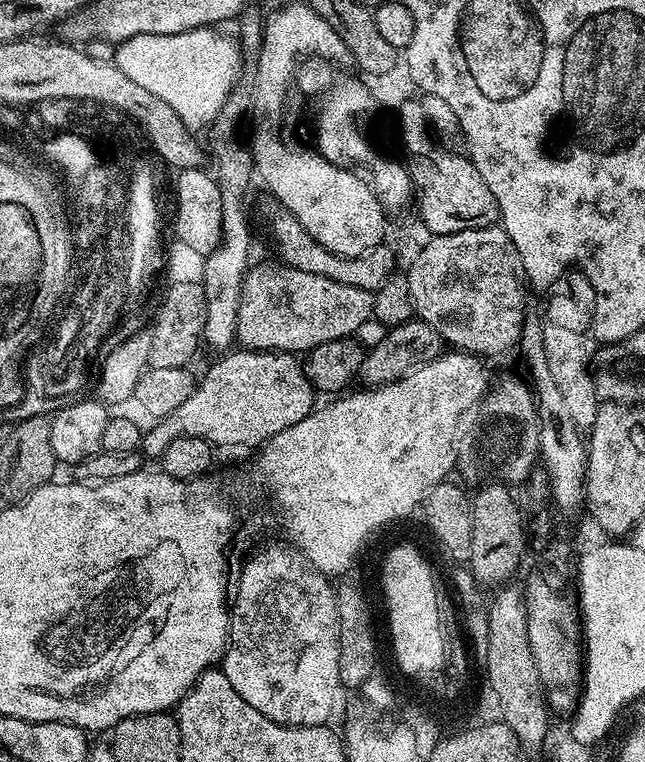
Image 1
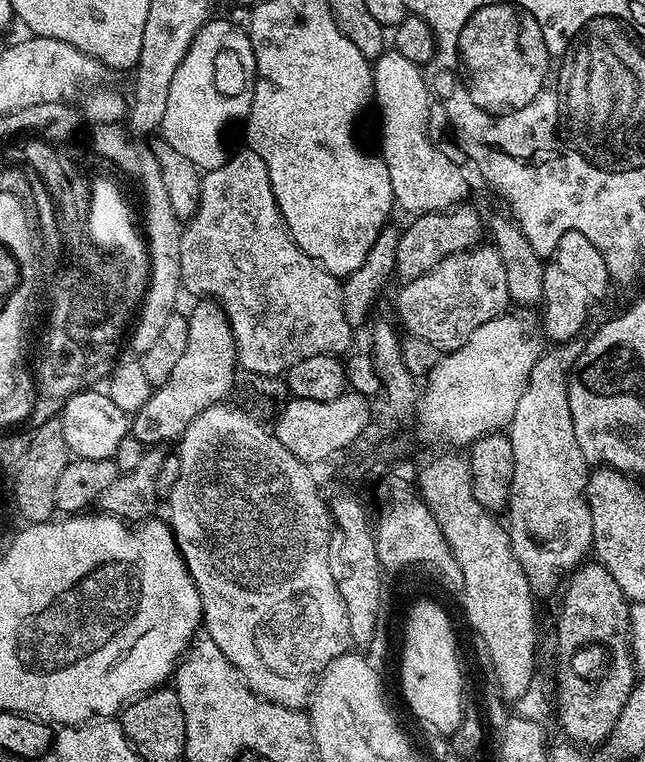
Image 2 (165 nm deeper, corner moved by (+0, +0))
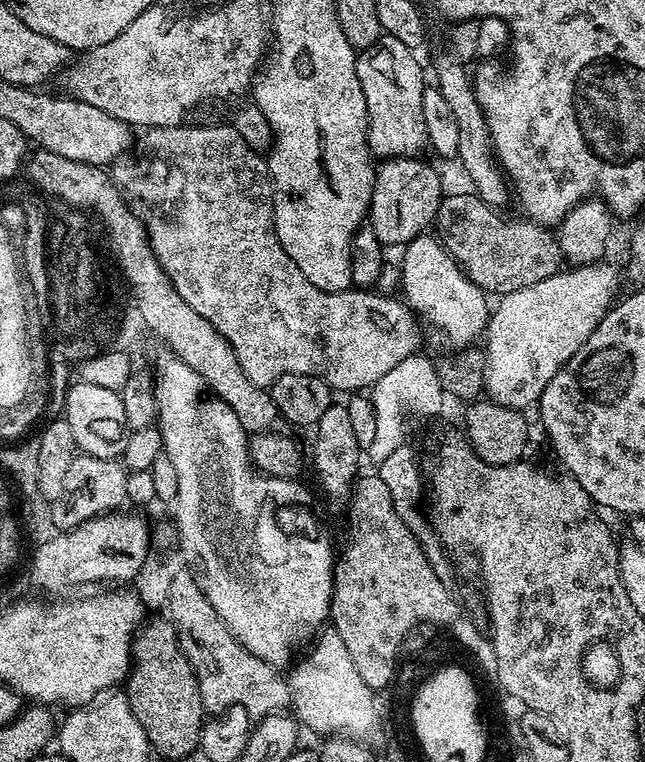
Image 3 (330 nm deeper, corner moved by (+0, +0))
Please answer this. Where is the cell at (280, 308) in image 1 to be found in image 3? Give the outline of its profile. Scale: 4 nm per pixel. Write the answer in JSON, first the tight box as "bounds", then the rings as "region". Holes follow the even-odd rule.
{"bounds":[367,156,446,246],"region":[[[394,156],[383,161],[384,165],[376,168],[376,181],[372,191],[372,205],[368,207],[367,219],[374,234],[378,234],[378,242],[385,246],[400,244],[406,246],[415,236],[427,233],[433,227],[440,202],[446,195],[446,189],[440,185],[440,176],[424,161],[414,156]]]}

